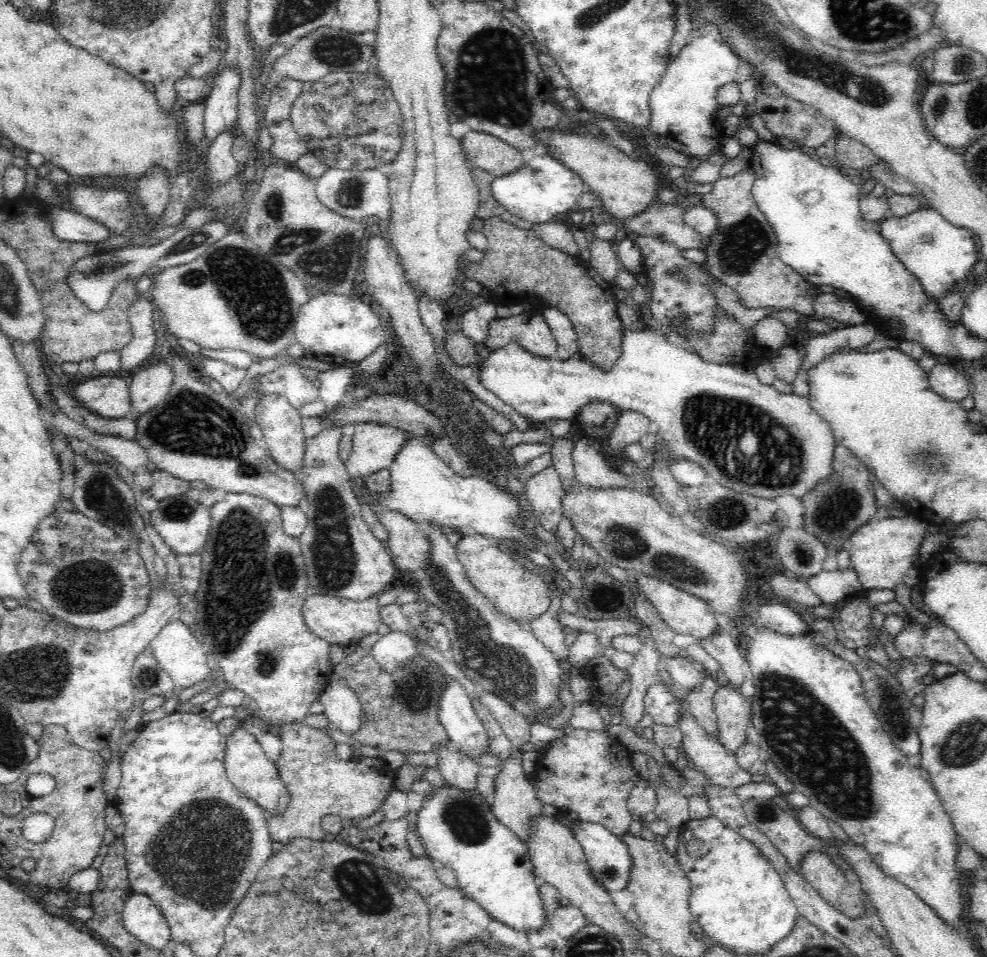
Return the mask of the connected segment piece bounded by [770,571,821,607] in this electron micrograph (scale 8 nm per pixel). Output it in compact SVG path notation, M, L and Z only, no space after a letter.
M777 572L770 578L772 595L784 598L785 602L804 604L805 607L816 607L821 604L820 598L802 581L791 579L787 574Z

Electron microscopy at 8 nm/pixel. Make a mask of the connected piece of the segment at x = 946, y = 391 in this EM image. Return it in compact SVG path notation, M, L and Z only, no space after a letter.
M937 363L938 366L931 368L929 381L934 389L944 400L959 402L970 394L968 380L964 372L958 371L955 365Z

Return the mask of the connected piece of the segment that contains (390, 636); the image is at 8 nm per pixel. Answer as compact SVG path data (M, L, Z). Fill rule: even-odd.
M390 631L384 636L377 636L370 654L386 673L404 669L405 664L417 654L414 641L400 631Z

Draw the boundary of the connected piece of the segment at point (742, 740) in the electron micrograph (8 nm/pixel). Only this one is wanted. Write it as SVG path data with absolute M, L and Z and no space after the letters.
M723 681L714 693L713 705L719 724L719 744L734 753L747 743L746 729L753 716L751 698L746 698L737 687Z

